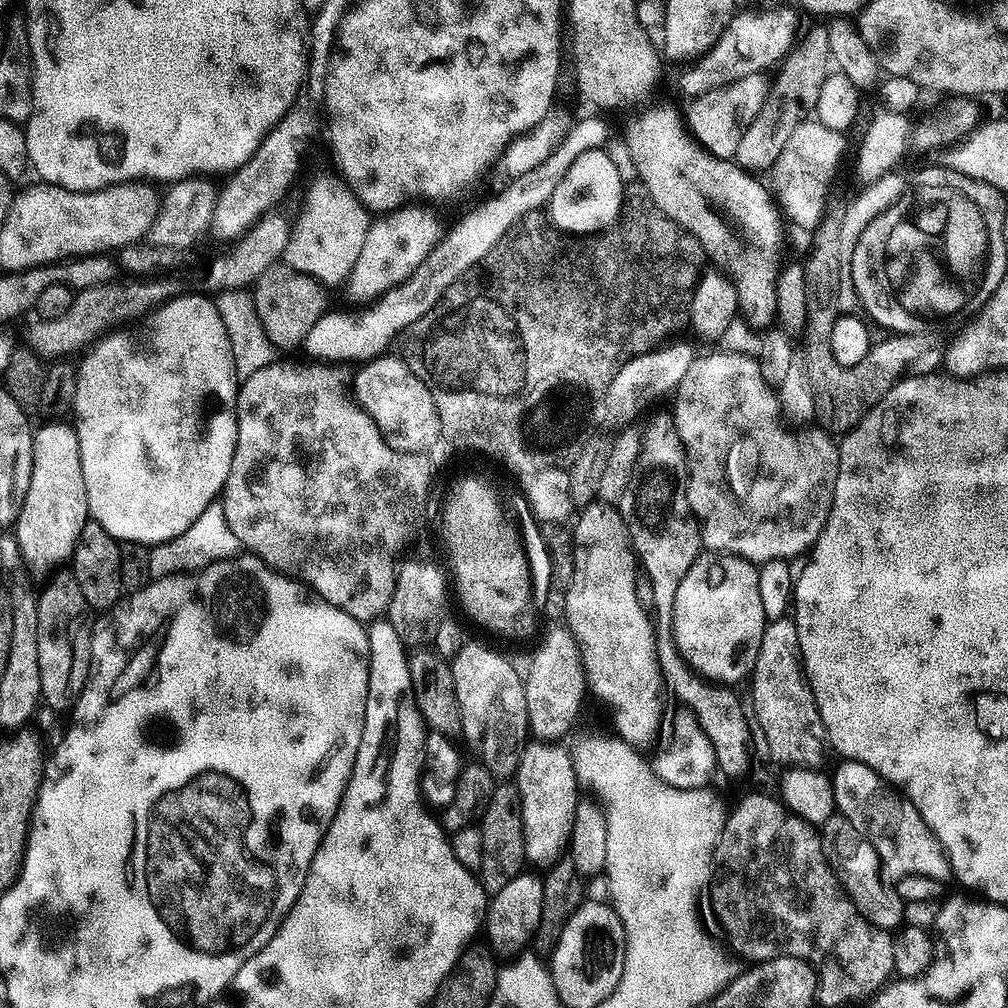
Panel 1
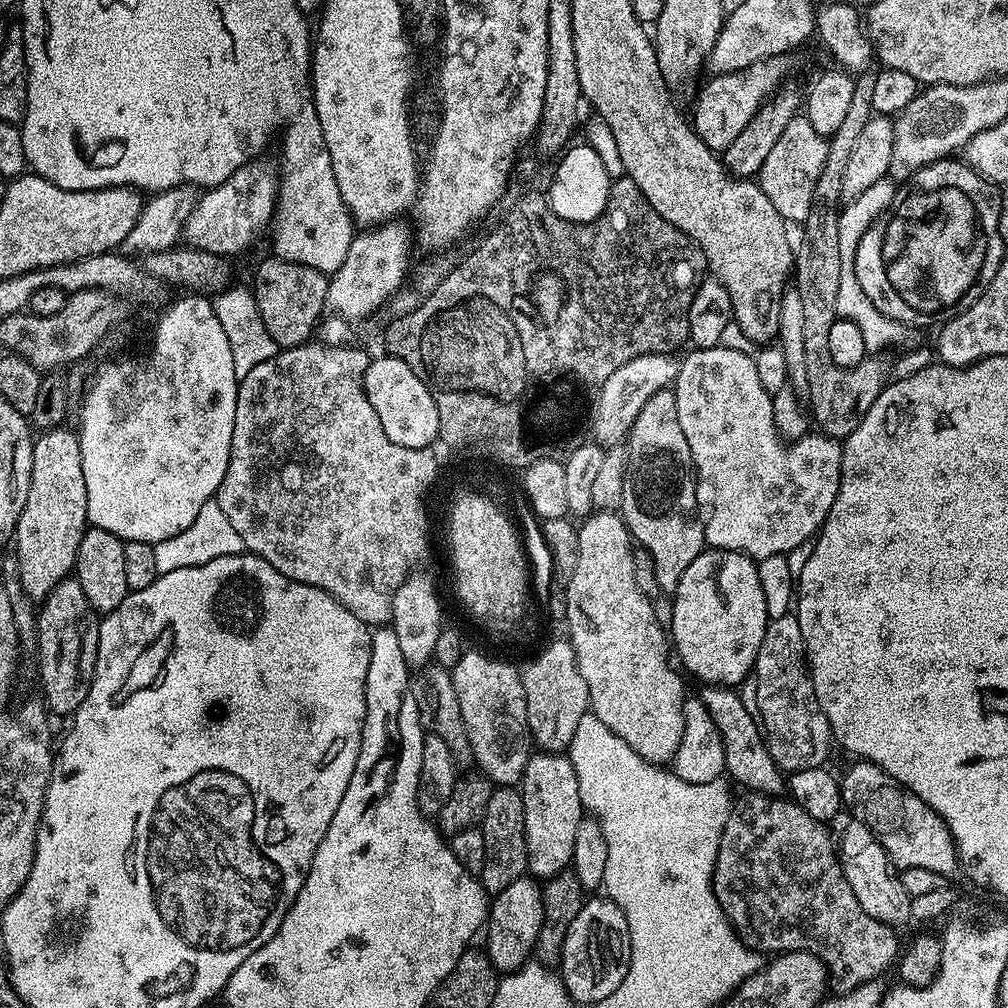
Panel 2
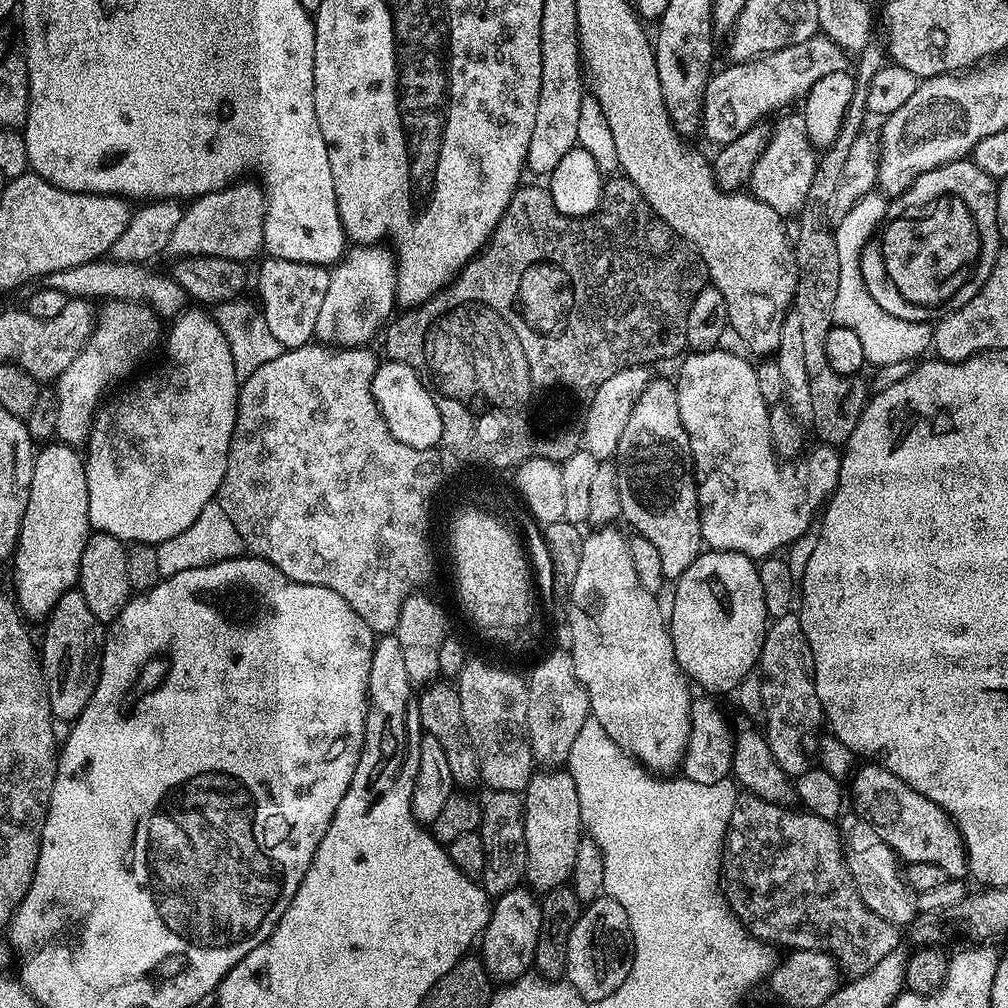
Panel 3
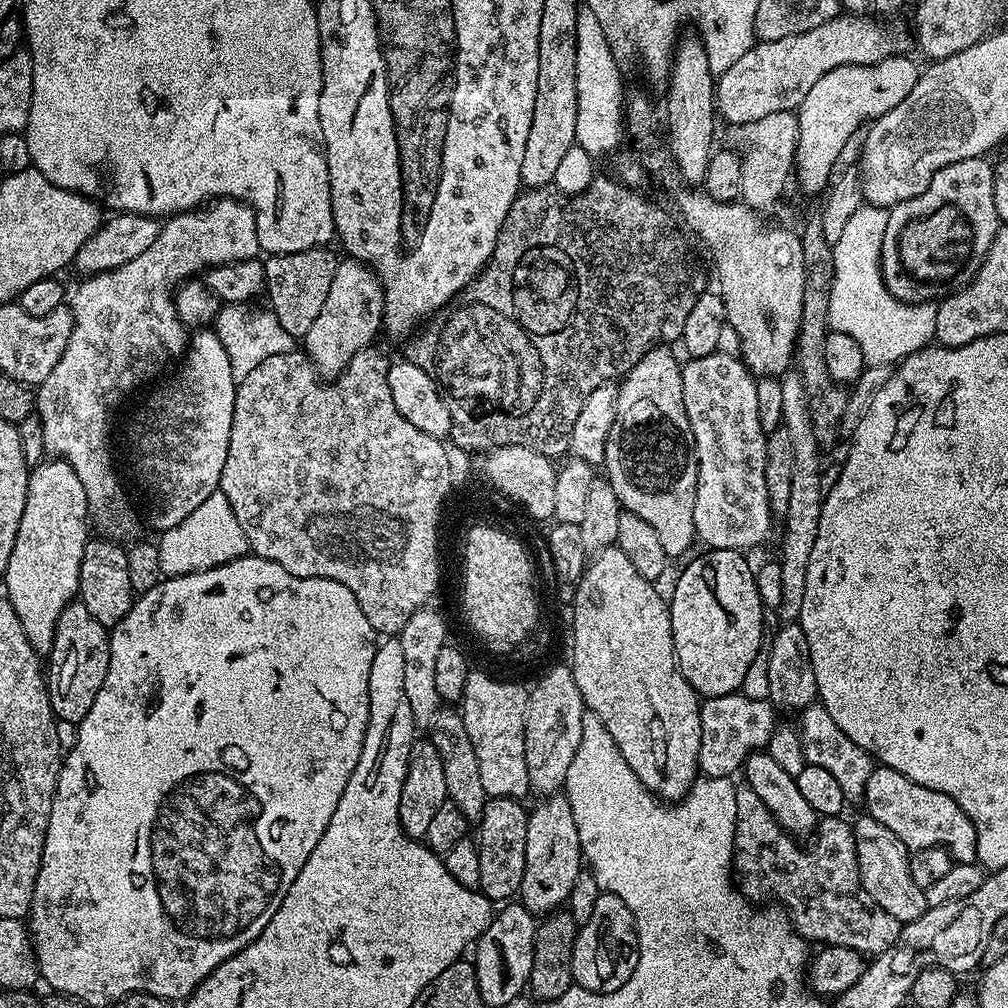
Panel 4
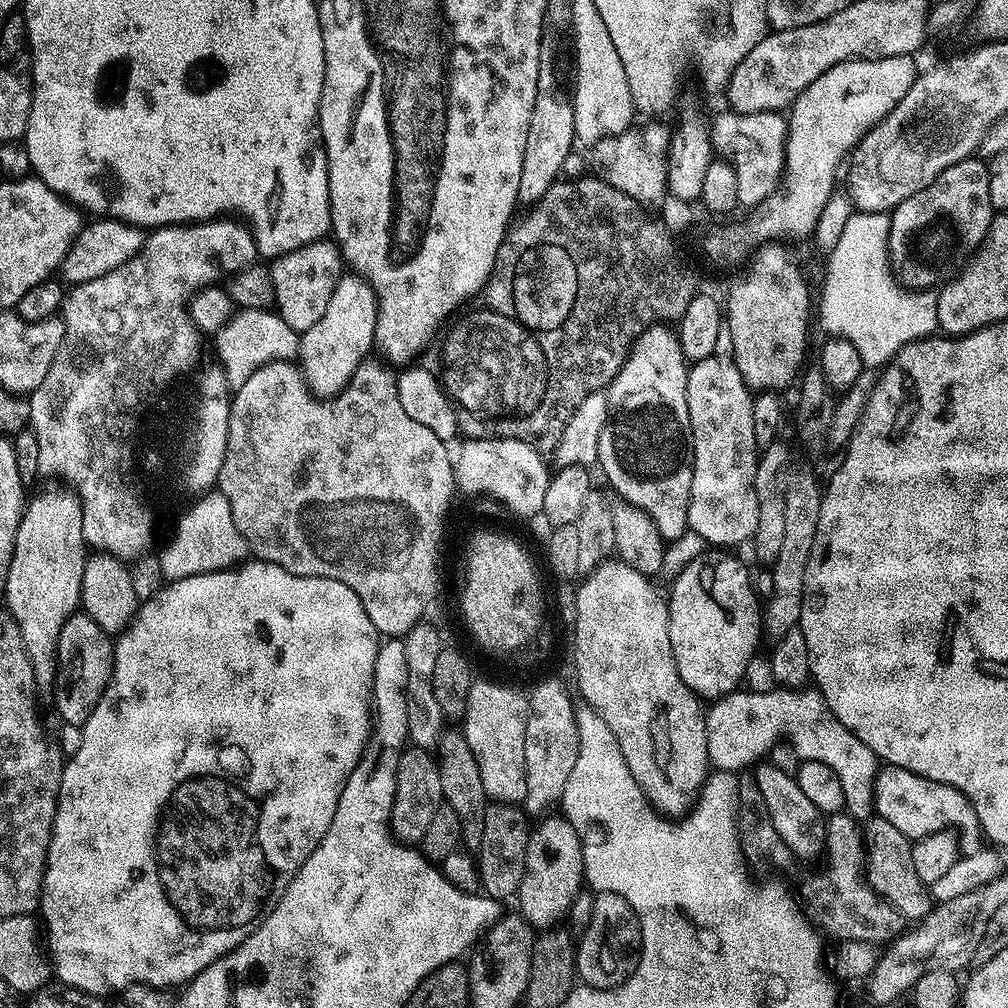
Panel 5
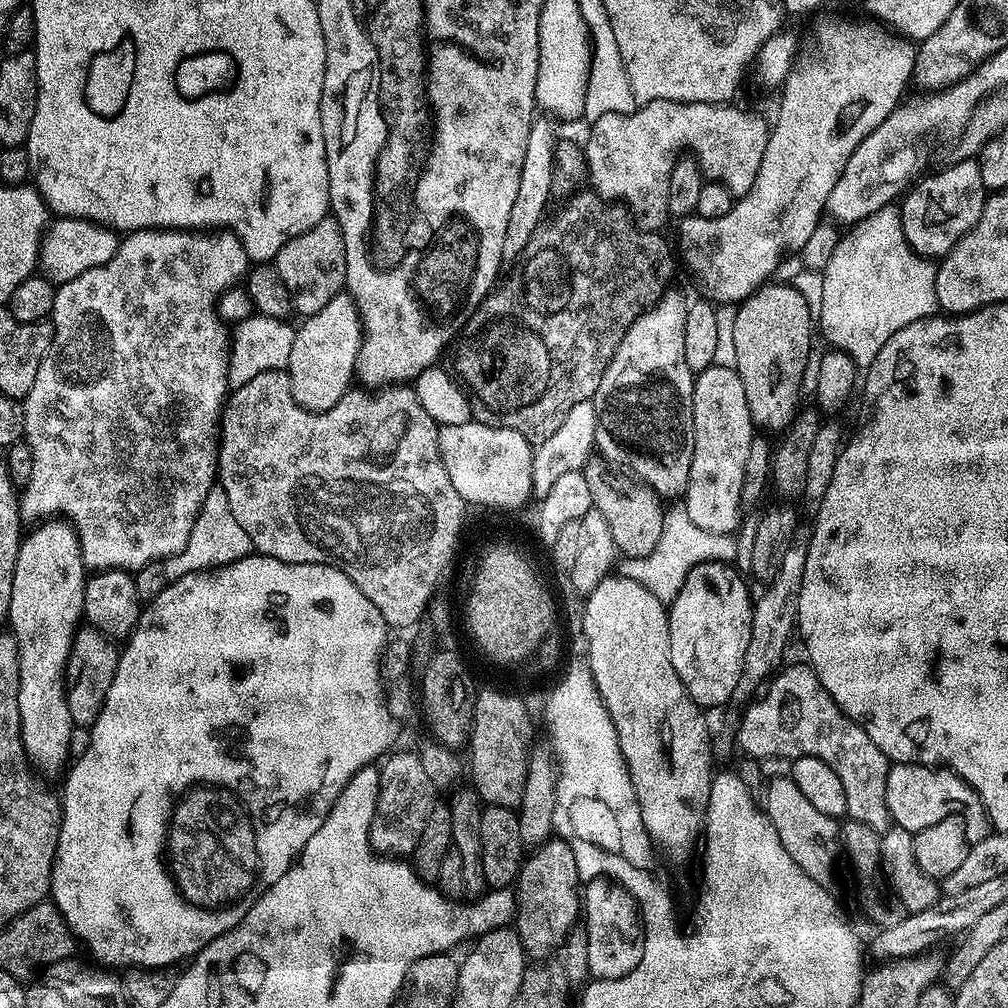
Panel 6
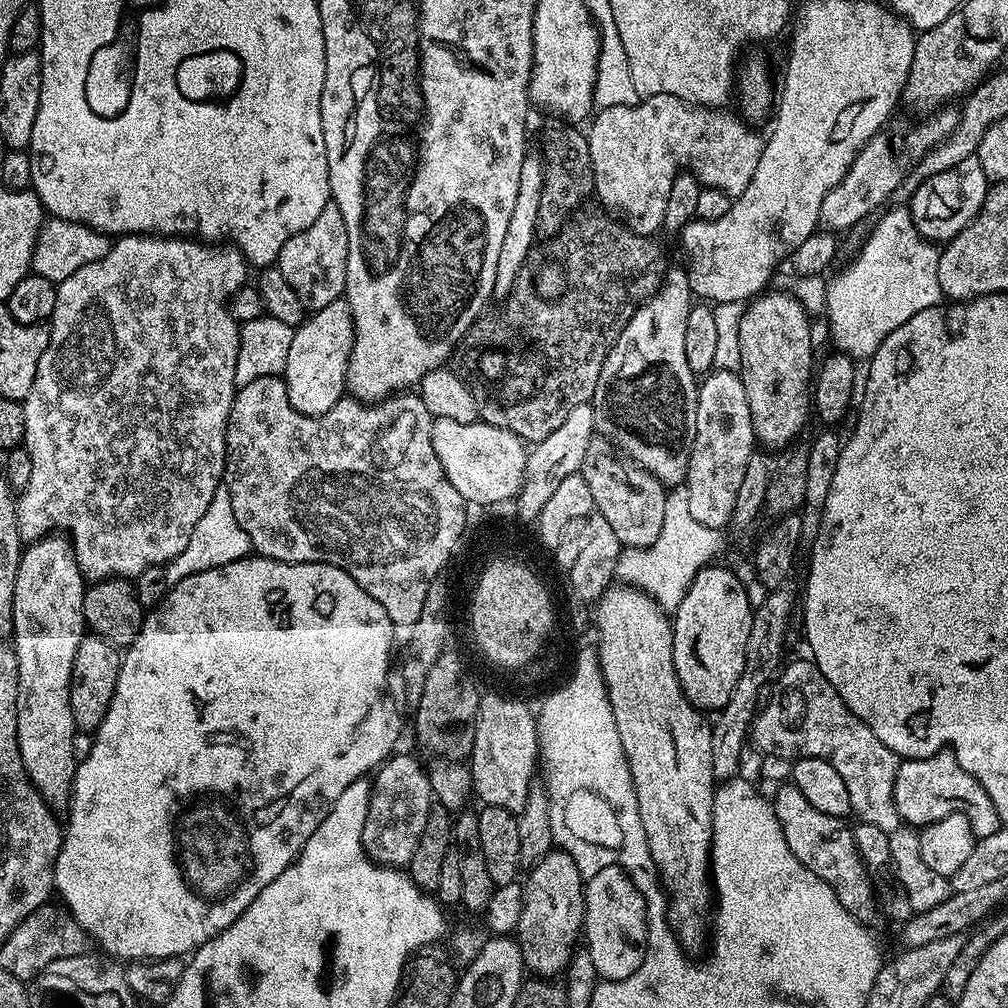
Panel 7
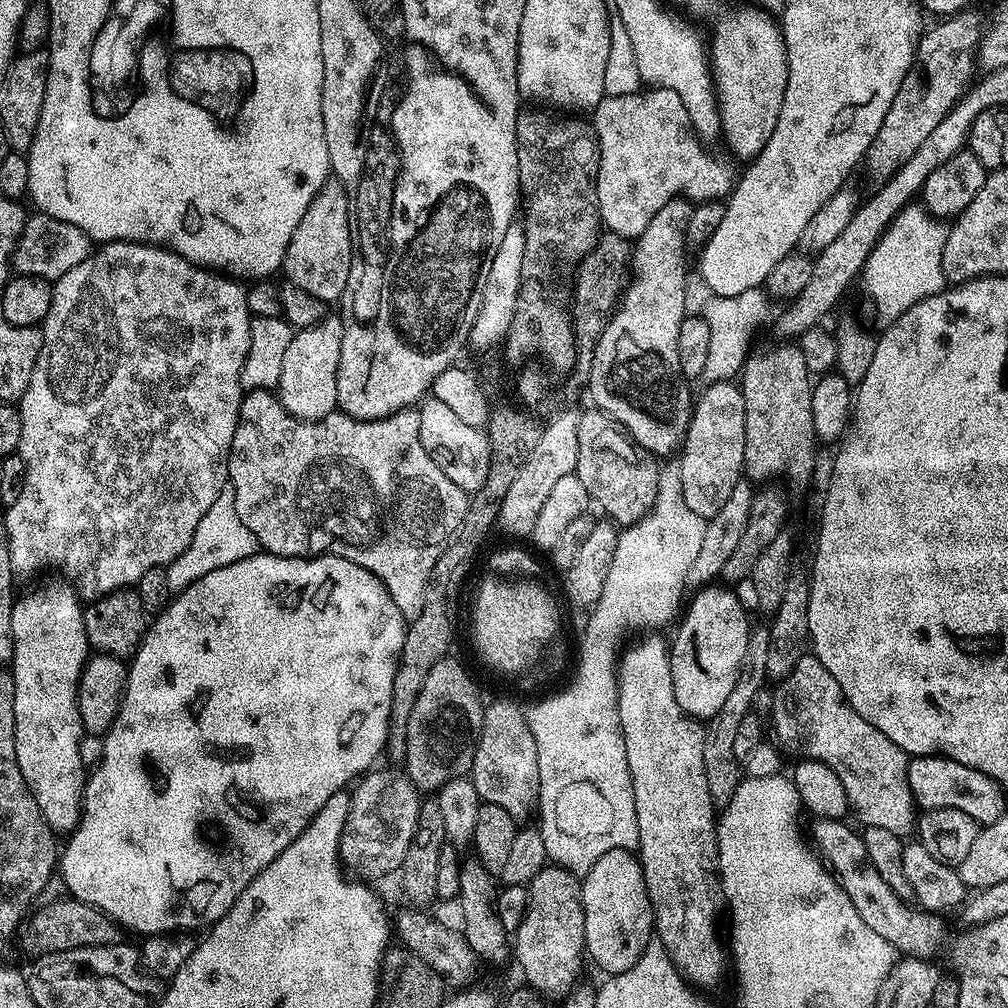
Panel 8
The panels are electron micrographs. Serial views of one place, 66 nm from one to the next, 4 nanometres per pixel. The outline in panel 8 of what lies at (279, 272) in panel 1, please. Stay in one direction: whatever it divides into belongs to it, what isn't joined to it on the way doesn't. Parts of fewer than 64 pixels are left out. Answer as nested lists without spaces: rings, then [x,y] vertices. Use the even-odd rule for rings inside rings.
[[[329,178],[312,199],[306,214],[302,214],[302,222],[298,222],[290,238],[290,246],[286,246],[282,272],[288,275],[285,276],[287,283],[306,290],[306,294],[314,294],[314,298],[325,302],[336,302],[346,290],[351,261],[352,231],[348,217],[348,195],[339,180]]]

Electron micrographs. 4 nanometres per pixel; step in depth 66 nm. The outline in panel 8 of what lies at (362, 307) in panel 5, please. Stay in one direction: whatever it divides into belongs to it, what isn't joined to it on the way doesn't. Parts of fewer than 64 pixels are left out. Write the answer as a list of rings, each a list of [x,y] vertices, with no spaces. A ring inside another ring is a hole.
[[[325,314],[309,328],[299,329],[293,335],[286,358],[282,358],[282,378],[278,395],[282,406],[299,420],[321,420],[337,411],[338,362],[342,354],[344,321],[339,315]]]

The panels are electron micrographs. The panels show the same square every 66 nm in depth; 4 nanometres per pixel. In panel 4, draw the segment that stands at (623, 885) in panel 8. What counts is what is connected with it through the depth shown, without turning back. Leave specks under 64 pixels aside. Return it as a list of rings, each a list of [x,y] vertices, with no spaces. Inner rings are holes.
[[[601,892],[589,920],[579,925],[572,944],[572,978],[579,987],[591,992],[613,992],[623,986],[638,966],[640,943],[631,910],[609,892]]]

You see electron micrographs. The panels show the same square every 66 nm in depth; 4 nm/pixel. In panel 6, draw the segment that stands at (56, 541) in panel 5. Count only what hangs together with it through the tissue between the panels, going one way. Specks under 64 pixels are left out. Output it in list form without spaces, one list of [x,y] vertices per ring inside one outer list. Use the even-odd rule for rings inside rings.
[[[48,518],[37,523],[32,533],[20,541],[18,562],[14,566],[14,590],[10,594],[10,610],[7,623],[20,646],[20,733],[28,759],[37,769],[67,765],[70,757],[70,734],[74,727],[64,693],[64,667],[70,654],[70,646],[82,624],[84,615],[84,581],[86,565],[82,558],[80,539],[76,529],[64,518]]]

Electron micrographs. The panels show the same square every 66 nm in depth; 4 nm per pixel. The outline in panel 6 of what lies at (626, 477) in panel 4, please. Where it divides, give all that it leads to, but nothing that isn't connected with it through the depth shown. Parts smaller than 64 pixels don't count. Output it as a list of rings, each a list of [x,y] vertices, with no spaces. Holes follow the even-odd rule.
[[[670,290],[665,296],[655,304],[649,312],[644,312],[635,320],[626,331],[625,337],[622,338],[621,345],[618,346],[617,352],[613,356],[613,360],[606,367],[605,374],[602,375],[602,382],[598,385],[598,390],[592,396],[592,403],[596,406],[596,419],[599,427],[604,428],[613,436],[614,439],[620,440],[622,447],[628,451],[628,464],[632,467],[631,475],[635,477],[644,487],[651,489],[660,498],[666,496],[683,497],[688,490],[688,479],[690,478],[690,462],[694,458],[694,414],[692,413],[692,395],[694,394],[694,386],[696,385],[694,374],[690,370],[690,366],[686,366],[686,310],[688,304],[684,296],[677,290]]]

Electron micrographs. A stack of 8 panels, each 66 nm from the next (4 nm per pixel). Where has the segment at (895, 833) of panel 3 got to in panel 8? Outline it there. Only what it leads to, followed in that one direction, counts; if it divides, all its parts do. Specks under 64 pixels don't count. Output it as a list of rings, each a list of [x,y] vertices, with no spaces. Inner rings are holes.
[[[943,754],[909,759],[908,786],[917,809],[962,810],[962,814],[970,814],[970,818],[974,818],[981,826],[998,822],[998,818],[1002,818],[1006,811],[1006,794],[1001,791],[996,781],[970,766],[962,766],[962,762],[952,760]]]

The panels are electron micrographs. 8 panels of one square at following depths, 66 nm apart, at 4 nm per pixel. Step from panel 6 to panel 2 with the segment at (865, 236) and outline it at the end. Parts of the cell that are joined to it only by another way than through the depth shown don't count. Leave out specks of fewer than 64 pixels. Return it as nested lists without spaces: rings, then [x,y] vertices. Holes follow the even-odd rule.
[[[888,178],[874,182],[874,186],[870,186],[870,190],[866,190],[863,194],[858,194],[858,198],[847,201],[843,205],[844,209],[839,209],[836,217],[838,222],[838,254],[842,258],[842,278],[838,282],[836,314],[839,319],[854,322],[854,326],[858,326],[858,330],[862,330],[862,338],[866,342],[866,350],[869,354],[884,354],[887,348],[896,348],[899,344],[906,343],[908,332],[910,332],[909,325],[900,324],[897,320],[886,318],[866,298],[866,294],[856,277],[856,261],[858,259],[856,251],[859,250],[860,243],[864,240],[864,235],[871,230],[872,223],[880,215],[883,217],[893,207],[894,201],[897,199],[895,187],[897,188],[897,185]]]

